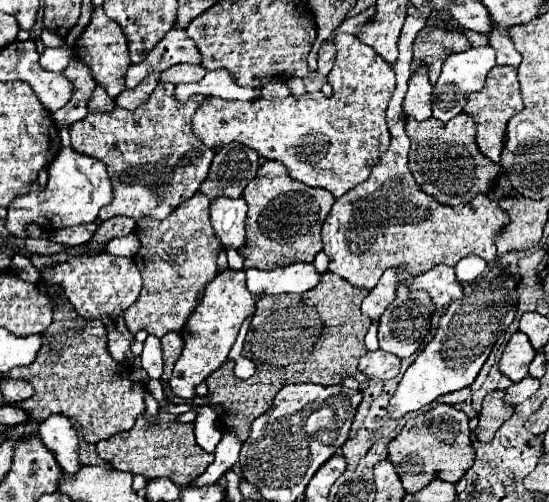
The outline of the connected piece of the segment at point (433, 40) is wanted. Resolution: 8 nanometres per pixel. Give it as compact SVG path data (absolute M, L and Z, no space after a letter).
M426 26L418 32L416 40L414 40L414 62L412 62L412 70L416 68L418 62L426 62L430 64L430 82L436 82L436 76L440 74L440 66L442 60L450 54L450 52L464 52L470 48L470 42L466 40L466 36L462 32L448 32L436 26Z

